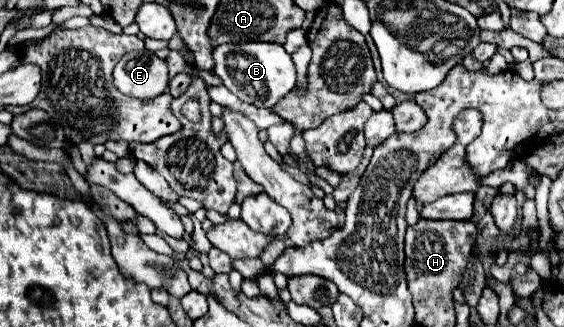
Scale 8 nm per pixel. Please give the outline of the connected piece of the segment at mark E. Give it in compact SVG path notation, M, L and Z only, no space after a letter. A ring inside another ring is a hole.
M128 52L114 66L114 86L132 98L150 100L168 86L168 68L154 52Z

